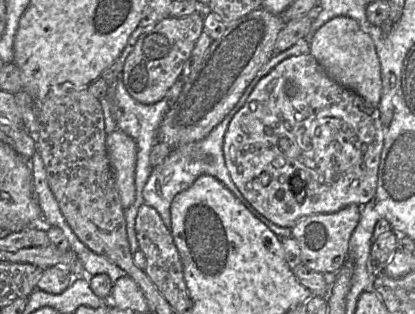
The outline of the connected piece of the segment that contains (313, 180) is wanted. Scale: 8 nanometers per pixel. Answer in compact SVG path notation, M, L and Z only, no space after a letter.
M303 54L281 61L257 83L243 107L229 123L224 136L223 154L232 181L251 206L274 224L292 228L306 216L333 213L350 204L362 206L369 202L377 186L382 148L383 124L380 121L380 112L377 107L373 107L354 91L332 80L311 54Z

